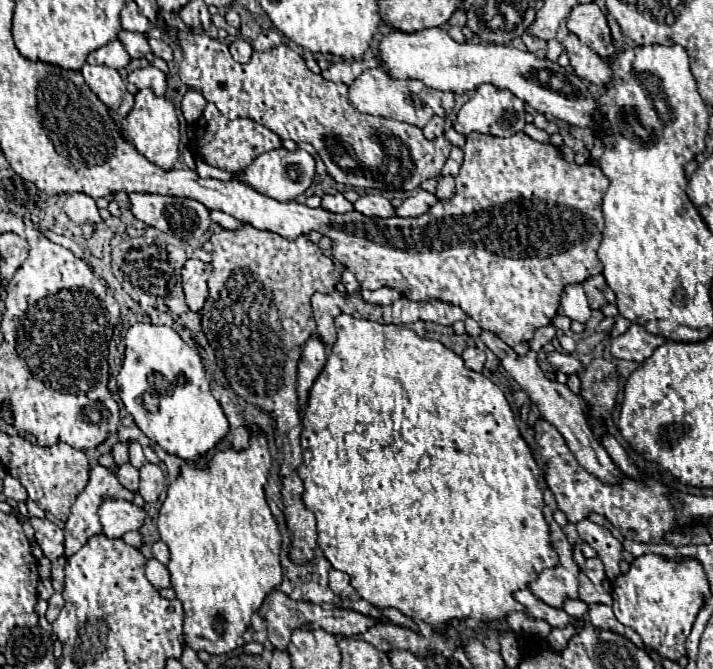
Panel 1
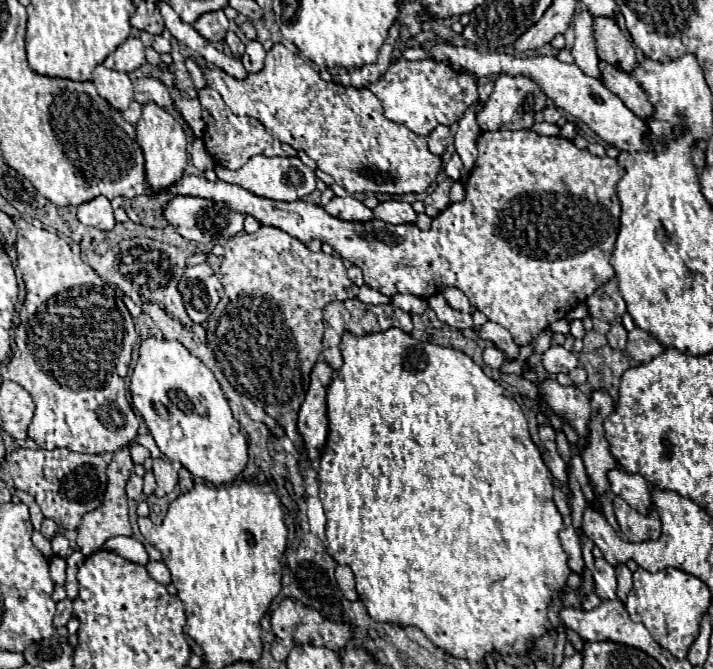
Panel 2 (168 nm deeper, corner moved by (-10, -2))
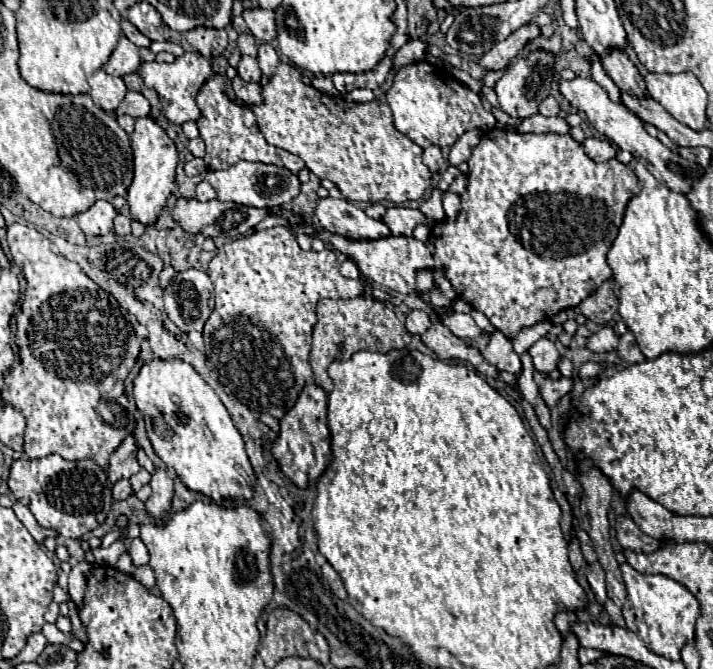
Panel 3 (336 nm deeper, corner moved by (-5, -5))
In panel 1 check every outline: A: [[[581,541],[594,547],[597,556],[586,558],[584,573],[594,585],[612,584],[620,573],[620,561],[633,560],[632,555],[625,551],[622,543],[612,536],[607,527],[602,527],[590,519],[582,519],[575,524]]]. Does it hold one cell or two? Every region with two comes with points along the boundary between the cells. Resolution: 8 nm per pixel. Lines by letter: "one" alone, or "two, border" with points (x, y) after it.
A: two, border (597, 555), (603, 565), (604, 574), (608, 582)

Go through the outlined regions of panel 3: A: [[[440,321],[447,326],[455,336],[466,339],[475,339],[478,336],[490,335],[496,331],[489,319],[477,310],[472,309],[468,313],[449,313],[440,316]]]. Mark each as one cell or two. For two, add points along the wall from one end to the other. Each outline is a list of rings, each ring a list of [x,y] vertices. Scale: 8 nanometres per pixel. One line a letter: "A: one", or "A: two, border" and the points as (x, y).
A: two, border (468, 313), (475, 323), (487, 333)

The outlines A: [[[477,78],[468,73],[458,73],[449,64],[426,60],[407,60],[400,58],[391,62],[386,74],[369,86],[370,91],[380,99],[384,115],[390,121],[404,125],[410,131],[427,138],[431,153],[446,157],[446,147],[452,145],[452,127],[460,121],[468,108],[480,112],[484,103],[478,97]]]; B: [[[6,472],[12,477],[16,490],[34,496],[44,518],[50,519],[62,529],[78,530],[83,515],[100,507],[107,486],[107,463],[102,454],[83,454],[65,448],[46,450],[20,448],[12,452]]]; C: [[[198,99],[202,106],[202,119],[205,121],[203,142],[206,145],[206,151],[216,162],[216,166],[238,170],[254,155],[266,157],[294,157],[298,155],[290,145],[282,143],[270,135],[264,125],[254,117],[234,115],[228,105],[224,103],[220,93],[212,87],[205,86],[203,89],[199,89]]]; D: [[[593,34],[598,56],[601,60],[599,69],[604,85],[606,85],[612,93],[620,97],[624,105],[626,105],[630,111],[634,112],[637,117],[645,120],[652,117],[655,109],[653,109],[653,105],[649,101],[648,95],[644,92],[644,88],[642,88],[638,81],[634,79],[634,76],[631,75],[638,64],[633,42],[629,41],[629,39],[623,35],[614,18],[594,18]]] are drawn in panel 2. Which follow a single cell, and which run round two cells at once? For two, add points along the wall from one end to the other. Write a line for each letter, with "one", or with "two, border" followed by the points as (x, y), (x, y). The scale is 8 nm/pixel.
A: two, border (451, 129), (446, 124), (439, 124), (427, 137)
B: one
C: one
D: two, border (601, 61), (605, 60), (630, 74)

